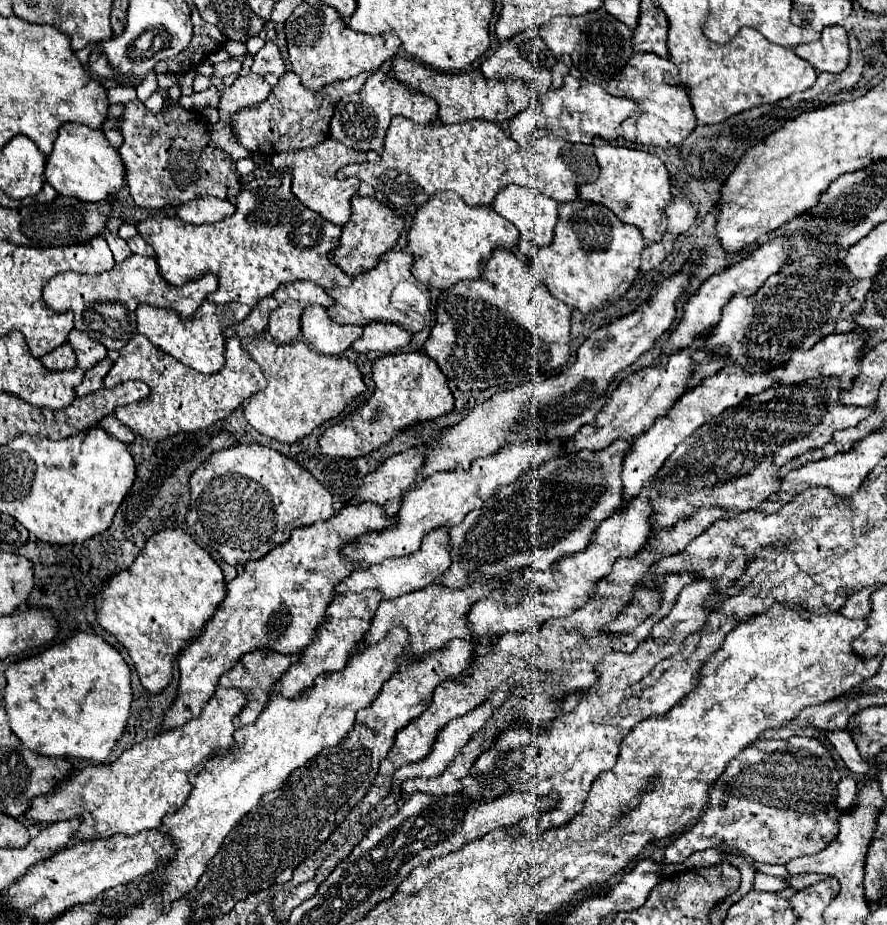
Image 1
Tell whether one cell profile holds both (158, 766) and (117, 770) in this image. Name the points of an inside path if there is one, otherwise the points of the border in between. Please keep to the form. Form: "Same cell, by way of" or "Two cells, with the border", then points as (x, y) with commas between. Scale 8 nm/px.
Same cell, by way of (132, 768)

